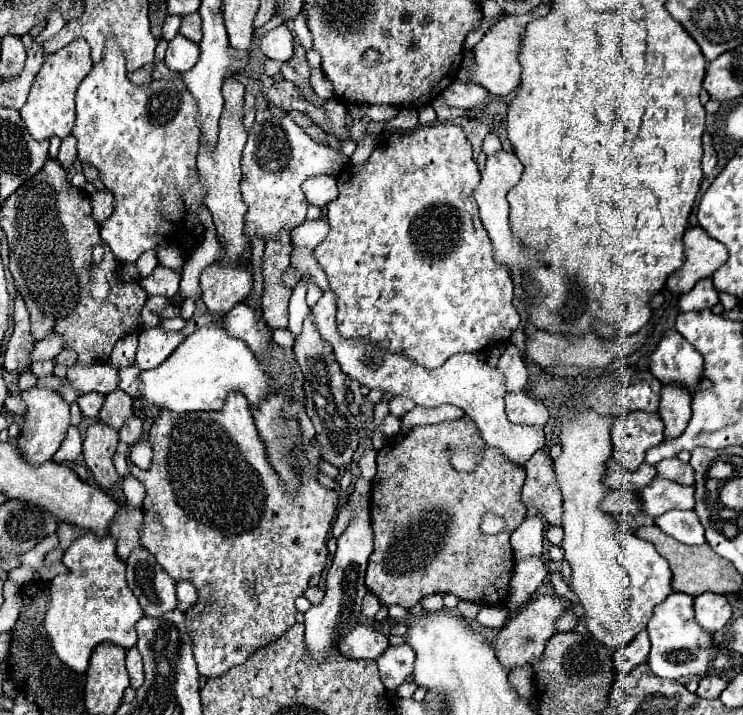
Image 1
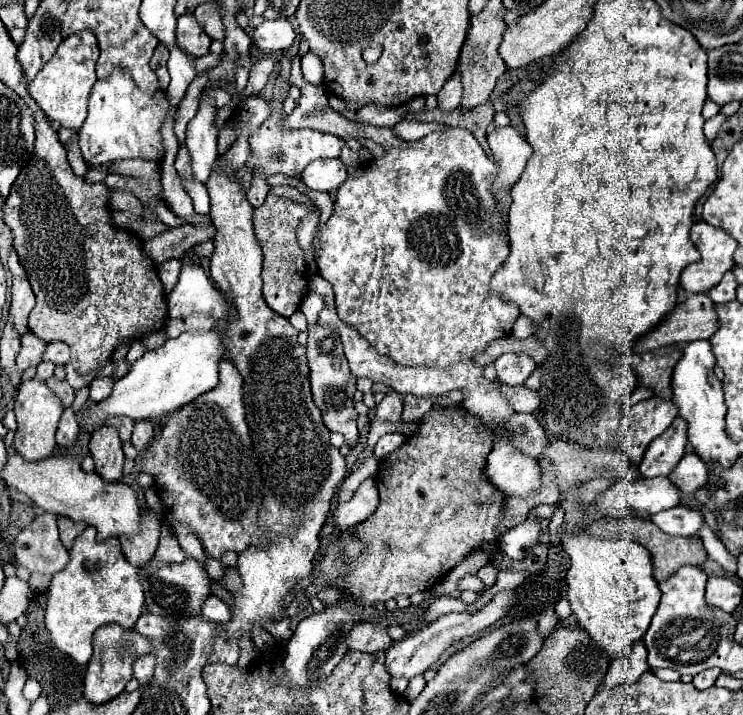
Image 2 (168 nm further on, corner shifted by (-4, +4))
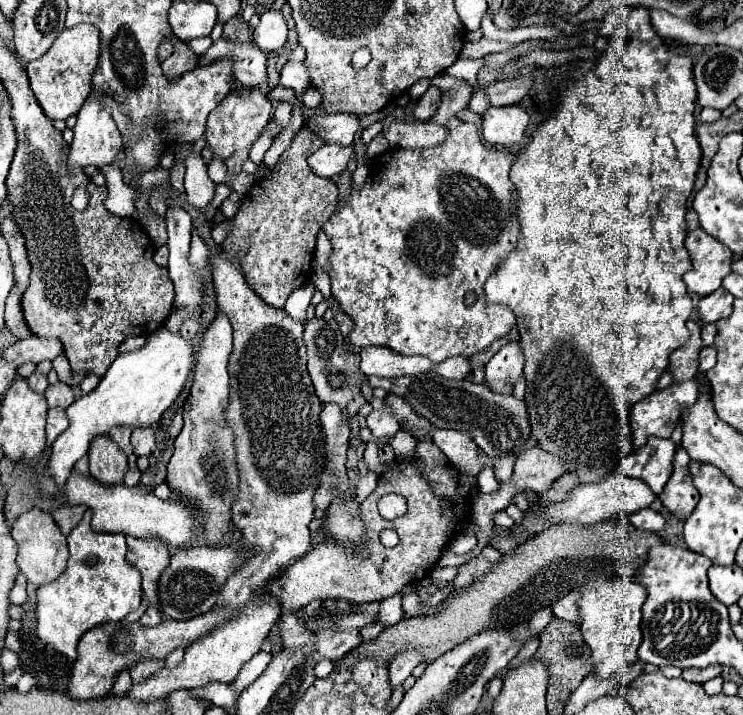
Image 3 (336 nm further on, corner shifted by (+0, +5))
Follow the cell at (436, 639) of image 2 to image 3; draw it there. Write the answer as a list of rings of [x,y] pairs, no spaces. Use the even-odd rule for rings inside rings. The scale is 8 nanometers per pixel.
[[[406,650],[406,652],[400,652],[392,662],[390,662],[390,686],[392,690],[398,688],[414,670],[414,666],[418,666],[422,662],[422,654],[418,650]]]

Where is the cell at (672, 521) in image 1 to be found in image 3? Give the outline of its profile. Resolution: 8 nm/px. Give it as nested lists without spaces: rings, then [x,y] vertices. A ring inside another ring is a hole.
[[[652,508],[632,512],[632,516],[626,516],[624,522],[634,526],[634,528],[638,528],[638,530],[644,530],[644,532],[660,532],[660,530],[664,530],[664,524],[666,524],[662,514],[658,514]]]

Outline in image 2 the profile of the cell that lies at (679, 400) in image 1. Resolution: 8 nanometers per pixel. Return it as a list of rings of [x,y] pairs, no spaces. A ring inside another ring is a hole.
[[[676,417],[676,421],[660,437],[652,441],[652,445],[644,453],[642,465],[638,467],[644,477],[670,475],[674,465],[684,455],[684,447],[688,443],[686,427],[688,423],[682,417]]]

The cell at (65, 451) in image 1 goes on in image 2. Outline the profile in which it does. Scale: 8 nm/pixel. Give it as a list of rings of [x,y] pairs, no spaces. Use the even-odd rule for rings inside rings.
[[[64,409],[58,431],[56,431],[58,447],[64,447],[64,449],[74,447],[74,443],[78,441],[78,435],[80,435],[80,425],[76,421],[76,415],[72,413],[72,409]]]

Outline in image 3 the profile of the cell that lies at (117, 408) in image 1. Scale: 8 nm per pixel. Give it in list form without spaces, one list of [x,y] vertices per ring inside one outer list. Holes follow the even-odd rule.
[[[116,428],[116,430],[112,430],[110,432],[110,438],[120,446],[120,450],[124,452],[124,454],[134,454],[134,448],[132,448],[132,444],[130,444],[130,434],[132,434],[132,428]]]

